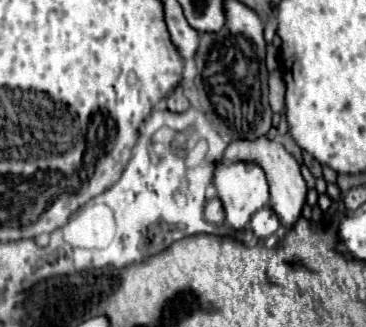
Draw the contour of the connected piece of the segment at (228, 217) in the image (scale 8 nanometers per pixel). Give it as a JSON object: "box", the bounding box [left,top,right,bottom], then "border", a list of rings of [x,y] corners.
{"box":[213,162,269,230],"border":[[[235,162],[229,166],[217,164],[213,184],[225,208],[225,222],[235,230],[245,228],[251,216],[269,204],[269,184],[267,184],[265,172],[253,162]]]}

